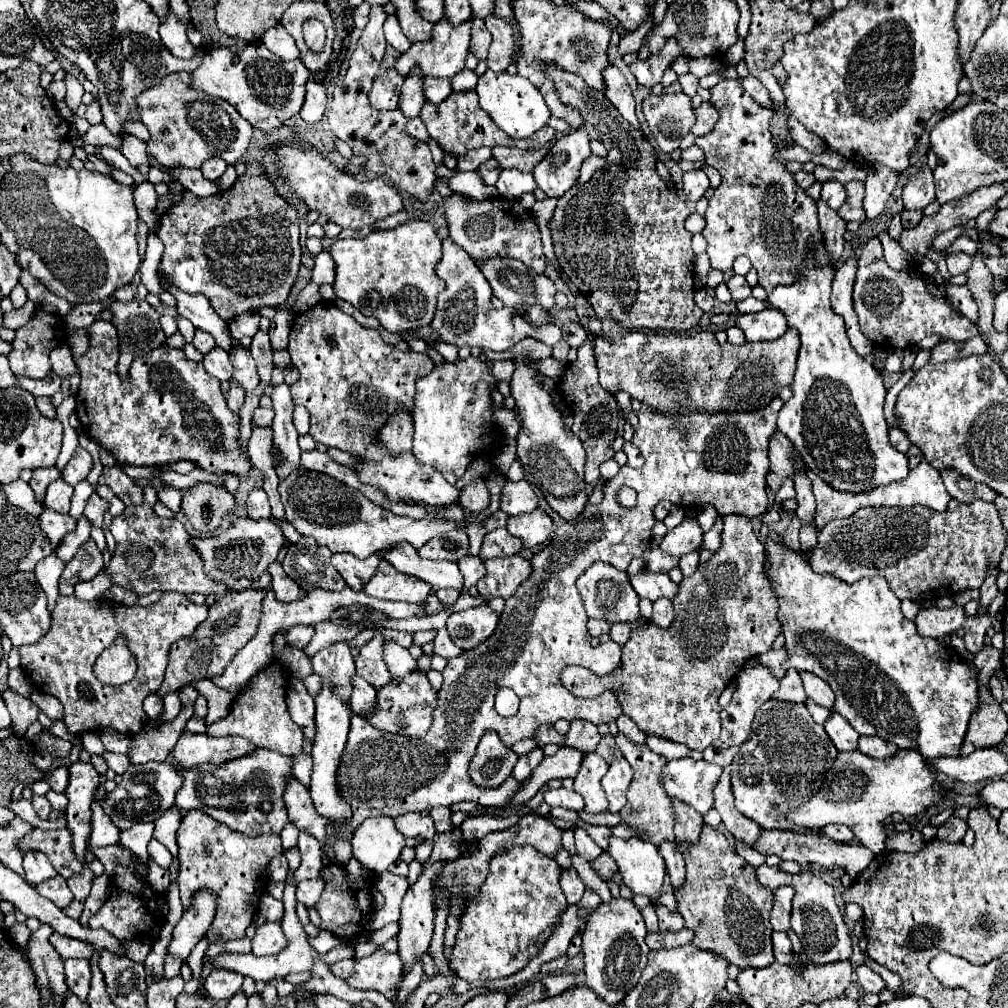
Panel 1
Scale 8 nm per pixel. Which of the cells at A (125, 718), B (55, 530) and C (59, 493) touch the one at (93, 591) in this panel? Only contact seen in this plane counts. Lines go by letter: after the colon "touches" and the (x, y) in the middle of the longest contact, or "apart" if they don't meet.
A: touches (85, 600)
B: apart
C: apart

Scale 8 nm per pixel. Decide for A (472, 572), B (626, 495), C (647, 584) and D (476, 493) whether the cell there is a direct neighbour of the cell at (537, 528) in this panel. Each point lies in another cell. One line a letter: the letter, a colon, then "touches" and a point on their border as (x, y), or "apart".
A: apart
B: apart
C: apart
D: apart

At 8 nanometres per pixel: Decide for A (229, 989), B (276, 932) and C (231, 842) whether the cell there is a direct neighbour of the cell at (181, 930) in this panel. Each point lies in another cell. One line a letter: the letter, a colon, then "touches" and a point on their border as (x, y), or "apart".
A: apart
B: apart
C: touches (215, 906)

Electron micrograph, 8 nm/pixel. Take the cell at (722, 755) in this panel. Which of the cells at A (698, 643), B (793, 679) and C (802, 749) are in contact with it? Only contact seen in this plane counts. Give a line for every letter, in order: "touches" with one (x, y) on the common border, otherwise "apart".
A: touches (720, 730)
B: touches (776, 690)
C: touches (750, 730)

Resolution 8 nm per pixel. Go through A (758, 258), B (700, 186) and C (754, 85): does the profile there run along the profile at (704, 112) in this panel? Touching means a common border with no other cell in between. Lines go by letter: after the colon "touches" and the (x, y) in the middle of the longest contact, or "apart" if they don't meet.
A: touches (714, 123)
B: apart
C: apart

